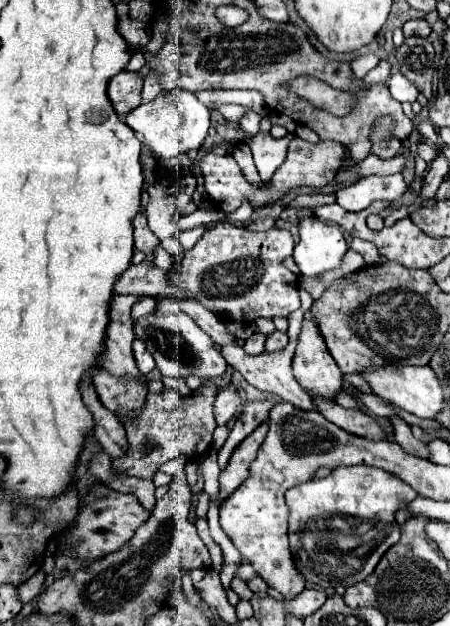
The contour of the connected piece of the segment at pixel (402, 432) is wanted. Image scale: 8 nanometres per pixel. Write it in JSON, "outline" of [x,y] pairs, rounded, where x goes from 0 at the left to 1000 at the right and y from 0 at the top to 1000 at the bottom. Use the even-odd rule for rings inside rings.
{"outline":[[[862,666],[871,685],[876,685],[876,704],[907,724],[924,727],[924,730],[951,730],[951,717],[947,708],[920,701],[920,695],[911,692],[911,679],[898,676],[889,666]]]}

